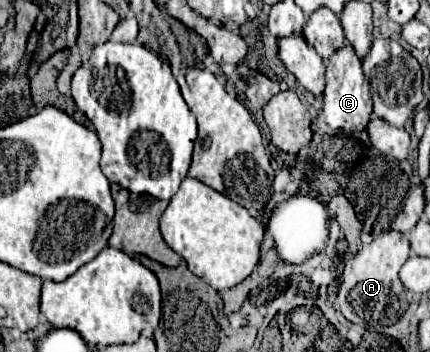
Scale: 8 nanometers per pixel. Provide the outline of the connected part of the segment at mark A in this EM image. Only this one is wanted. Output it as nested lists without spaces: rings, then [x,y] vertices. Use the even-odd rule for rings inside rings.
[[[388,231],[370,245],[364,245],[362,251],[352,255],[344,265],[342,283],[336,297],[336,307],[340,309],[340,313],[348,321],[366,327],[394,325],[408,309],[406,289],[398,279],[398,271],[408,257],[410,257],[408,239],[398,231]]]

